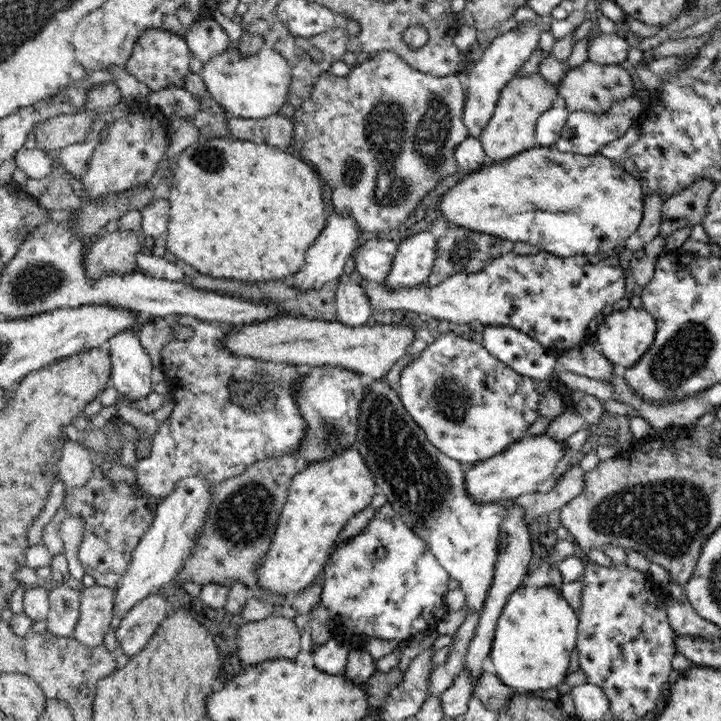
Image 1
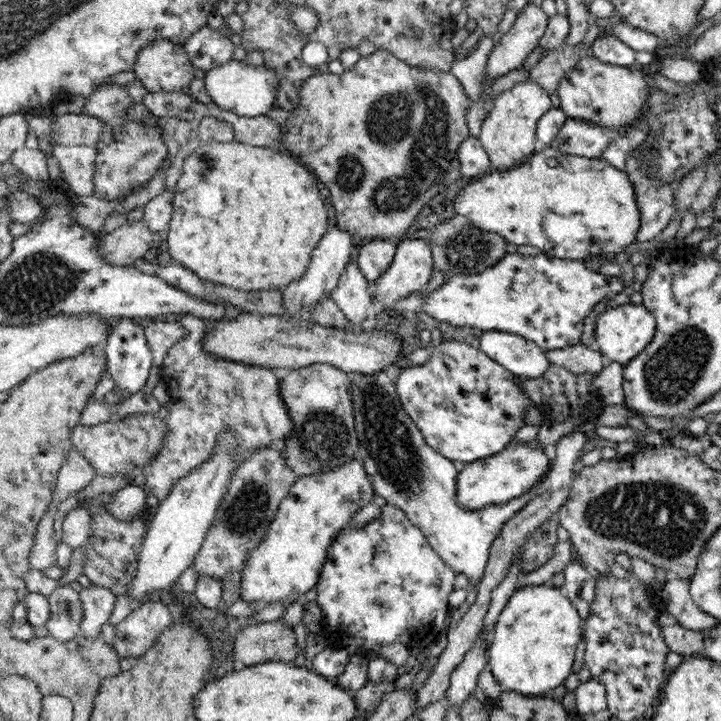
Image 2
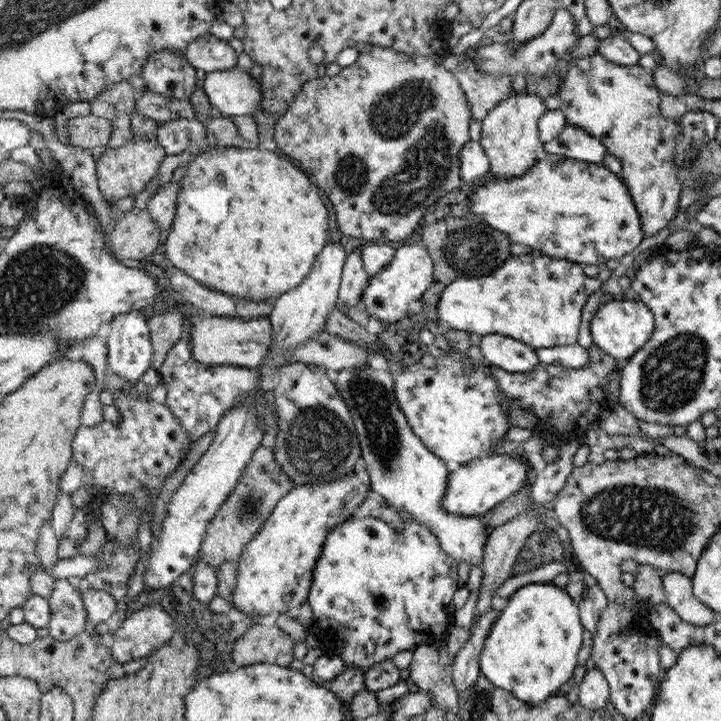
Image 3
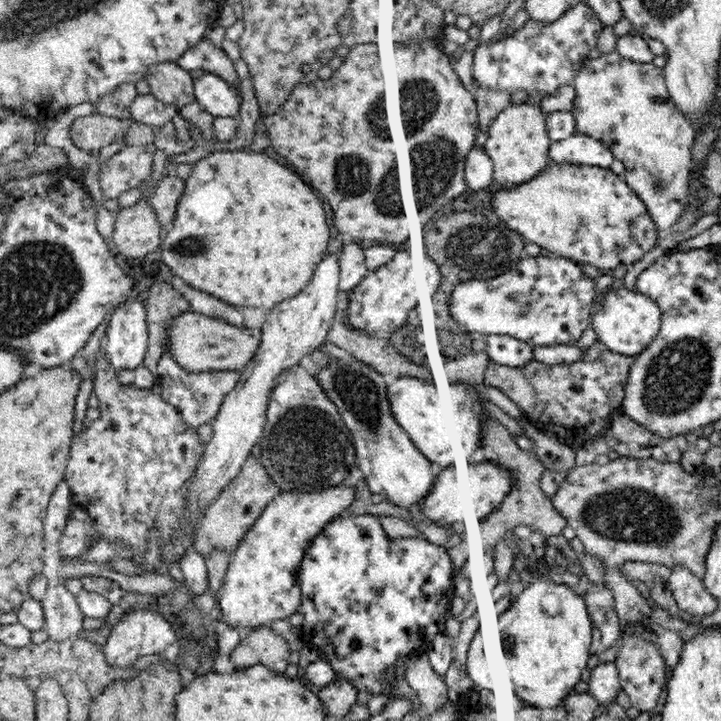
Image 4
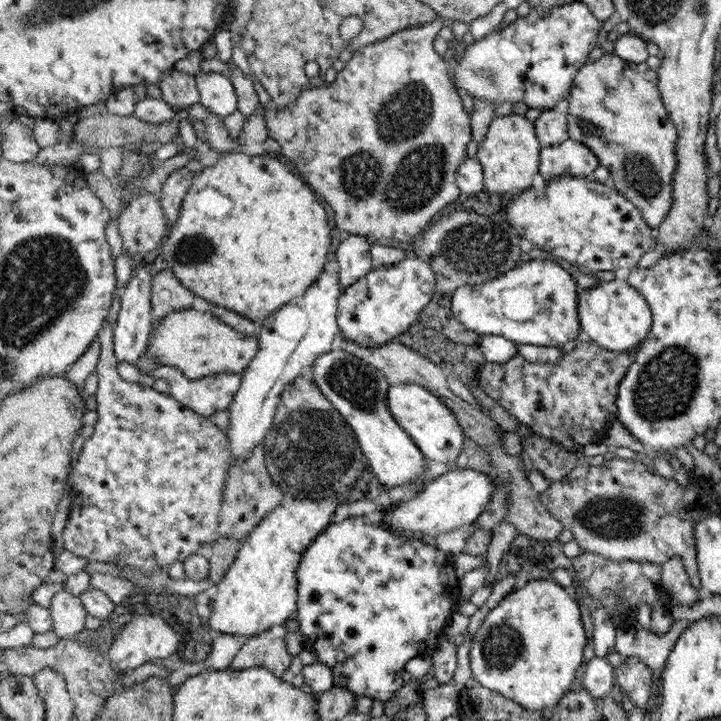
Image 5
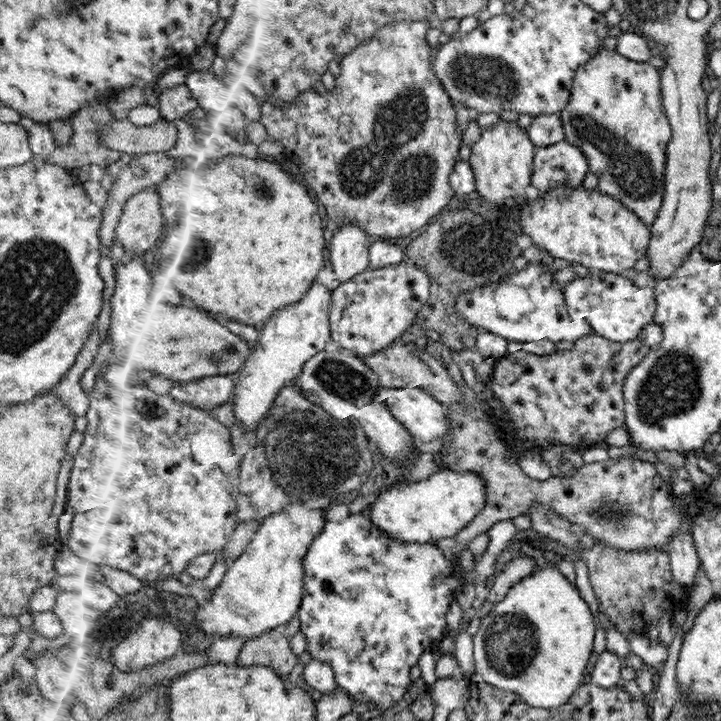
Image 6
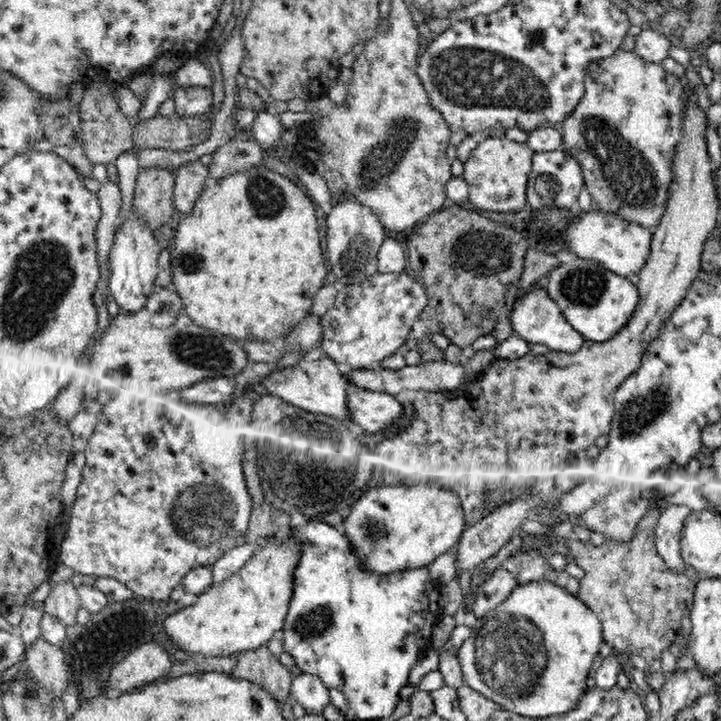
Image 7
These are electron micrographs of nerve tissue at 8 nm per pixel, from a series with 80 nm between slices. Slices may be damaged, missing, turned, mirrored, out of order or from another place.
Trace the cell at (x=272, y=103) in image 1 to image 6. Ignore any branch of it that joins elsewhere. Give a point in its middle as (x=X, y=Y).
(x=214, y=96)

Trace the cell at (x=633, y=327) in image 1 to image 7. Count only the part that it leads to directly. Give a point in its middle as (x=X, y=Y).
(x=601, y=303)

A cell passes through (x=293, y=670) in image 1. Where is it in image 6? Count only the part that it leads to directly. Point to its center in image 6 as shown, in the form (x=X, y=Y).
(x=243, y=708)

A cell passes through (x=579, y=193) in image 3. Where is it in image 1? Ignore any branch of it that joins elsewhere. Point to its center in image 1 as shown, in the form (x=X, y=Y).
(x=569, y=204)

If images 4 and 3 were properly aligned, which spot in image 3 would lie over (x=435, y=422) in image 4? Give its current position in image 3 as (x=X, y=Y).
(x=440, y=421)

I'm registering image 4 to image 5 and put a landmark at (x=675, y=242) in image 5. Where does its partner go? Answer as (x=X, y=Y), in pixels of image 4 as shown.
(x=684, y=241)

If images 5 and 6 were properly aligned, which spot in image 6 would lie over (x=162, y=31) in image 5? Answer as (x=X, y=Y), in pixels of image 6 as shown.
(x=155, y=36)

